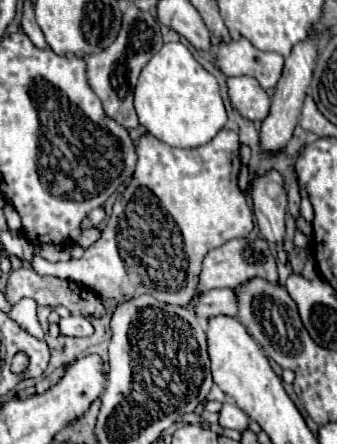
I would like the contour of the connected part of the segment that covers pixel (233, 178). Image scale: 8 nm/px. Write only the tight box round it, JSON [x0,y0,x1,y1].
[33,129,253,307]

